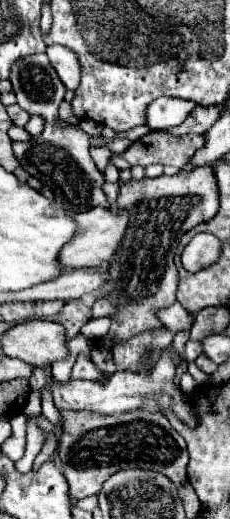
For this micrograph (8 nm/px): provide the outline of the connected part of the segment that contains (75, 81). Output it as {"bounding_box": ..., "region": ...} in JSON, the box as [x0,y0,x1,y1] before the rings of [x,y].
{"bounding_box":[46,46,80,90],"region":[[[48,46],[46,54],[64,86],[68,90],[76,90],[80,84],[80,62],[76,54],[64,46]]]}

